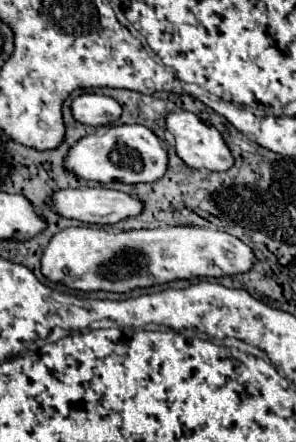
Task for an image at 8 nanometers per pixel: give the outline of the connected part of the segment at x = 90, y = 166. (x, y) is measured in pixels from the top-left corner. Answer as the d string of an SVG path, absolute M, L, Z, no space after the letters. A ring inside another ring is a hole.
M141 124L109 126L107 132L101 136L87 134L83 138L79 138L67 152L67 156L63 160L63 168L67 172L75 174L77 178L93 180L93 182L101 182L101 184L107 184L113 180L119 180L125 184L155 182L167 170L167 152L161 146L161 142L157 140L157 136Z

